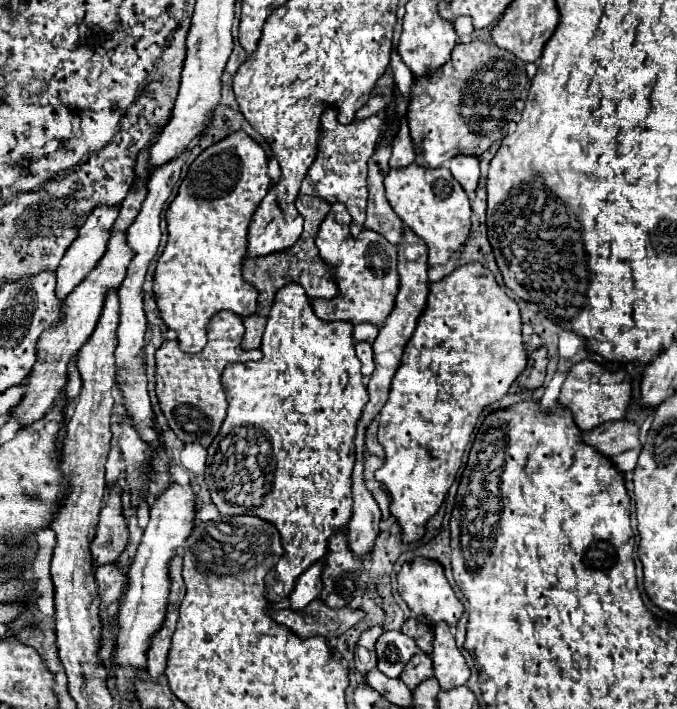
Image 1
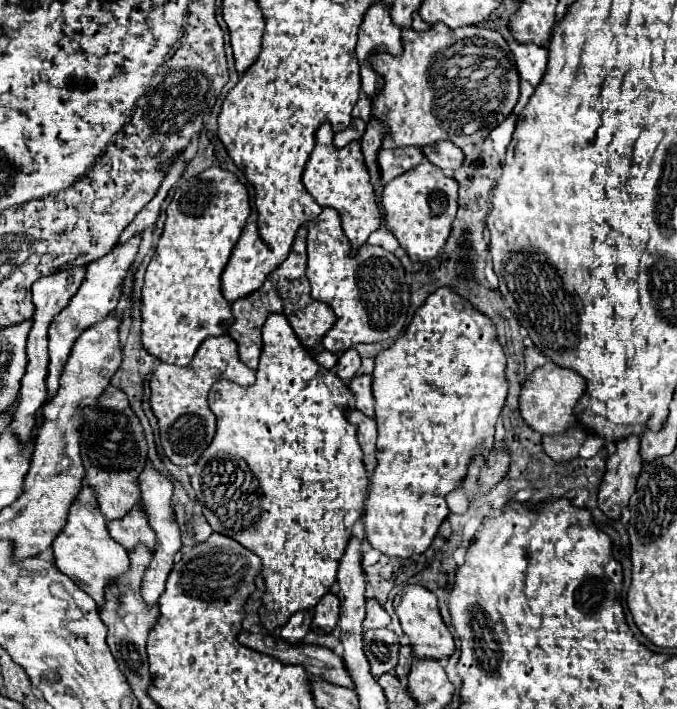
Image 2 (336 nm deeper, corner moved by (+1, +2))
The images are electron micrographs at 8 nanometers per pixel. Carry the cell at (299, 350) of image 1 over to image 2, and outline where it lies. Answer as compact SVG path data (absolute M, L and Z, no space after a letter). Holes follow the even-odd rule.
M271 314L263 326L263 352L261 352L255 384L243 388L229 380L219 380L209 390L209 408L217 416L217 434L213 438L213 442L209 444L209 448L199 458L199 462L195 464L195 474L191 476L191 486L195 490L197 502L203 506L203 516L207 518L213 532L235 538L237 542L241 542L241 546L245 546L247 550L251 550L253 554L257 554L261 558L261 564L263 564L261 574L263 574L265 586L267 586L265 594L263 594L263 608L271 614L271 616L261 616L261 626L269 632L287 624L287 618L291 618L291 614L295 614L299 610L313 610L317 606L319 598L323 598L323 594L327 594L333 588L333 584L337 580L339 560L347 548L347 542L351 540L351 530L353 530L355 522L363 516L369 476L363 466L363 454L361 454L361 448L355 438L357 428L347 420L347 410L349 410L351 400L353 400L351 390L333 372L325 370L323 366L319 366L315 362L313 354L301 346L301 342L297 340L293 328L289 326L289 322L283 314Z

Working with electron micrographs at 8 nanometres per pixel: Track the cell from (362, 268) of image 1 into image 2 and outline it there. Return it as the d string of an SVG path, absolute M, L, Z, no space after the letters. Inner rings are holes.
M323 208L323 212L307 224L307 280L311 284L311 298L325 302L337 316L337 322L323 338L325 350L333 354L343 354L351 344L395 340L407 324L411 300L401 262L395 254L371 244L365 244L351 256L341 218L333 208Z

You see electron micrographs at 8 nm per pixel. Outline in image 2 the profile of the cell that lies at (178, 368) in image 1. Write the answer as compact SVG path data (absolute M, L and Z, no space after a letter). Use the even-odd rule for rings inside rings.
M227 334L205 338L195 354L193 366L181 368L161 362L151 376L151 410L159 420L161 446L165 456L177 466L195 464L215 436L215 416L207 406L207 394L217 380L231 380L239 386L251 386L255 382L255 370L239 360L237 344Z

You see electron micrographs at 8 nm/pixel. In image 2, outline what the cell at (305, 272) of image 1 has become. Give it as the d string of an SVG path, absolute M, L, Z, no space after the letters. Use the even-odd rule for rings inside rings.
M299 228L297 236L295 236L295 242L293 242L293 248L291 248L291 254L273 274L267 276L265 284L261 286L263 290L259 288L257 292L237 300L231 306L235 322L231 324L229 336L237 342L241 360L253 370L257 368L257 362L259 362L259 356L261 356L261 348L263 348L261 328L263 328L263 322L269 314L285 314L291 328L295 330L299 342L307 350L317 348L323 340L323 334L327 334L327 330L331 330L331 326L335 324L335 314L331 314L331 308L309 296L309 284L307 284L307 278L305 278L305 236L307 236L307 230Z

